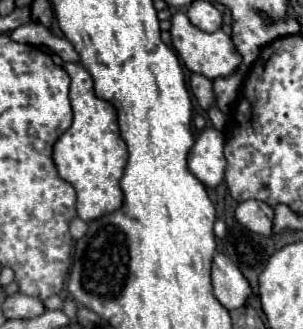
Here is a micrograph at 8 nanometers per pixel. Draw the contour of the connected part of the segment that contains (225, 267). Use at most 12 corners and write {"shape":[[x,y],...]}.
{"shape":[[224,254],[212,260],[214,296],[226,310],[244,306],[252,292]]}

